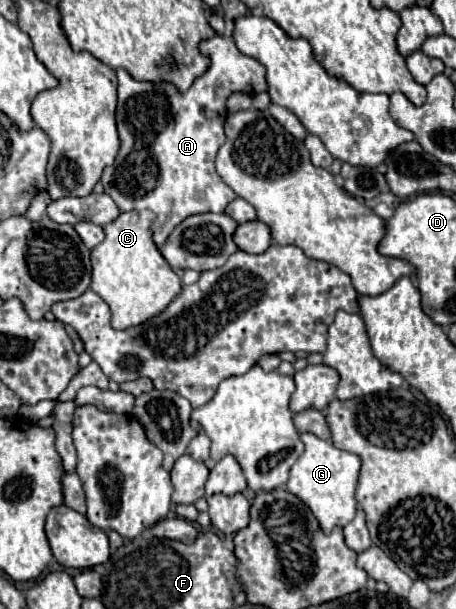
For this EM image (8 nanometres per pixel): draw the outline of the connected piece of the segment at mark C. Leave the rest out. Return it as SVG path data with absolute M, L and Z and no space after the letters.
M127 211L121 213L113 223L105 225L105 241L91 251L93 281L91 289L101 295L113 313L113 329L129 329L141 325L161 311L181 293L181 277L159 253L151 225L155 221L153 211Z

